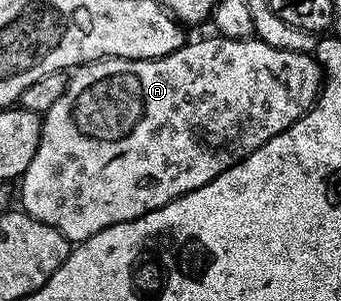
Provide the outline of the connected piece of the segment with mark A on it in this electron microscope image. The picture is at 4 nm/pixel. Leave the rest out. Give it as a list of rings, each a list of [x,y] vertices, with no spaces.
[[[253,36],[234,40],[233,38],[204,38],[201,42],[189,41],[161,58],[100,58],[97,62],[88,62],[85,66],[77,66],[68,74],[68,83],[54,103],[54,108],[42,115],[38,152],[34,152],[34,160],[30,160],[30,168],[26,168],[23,178],[19,179],[20,202],[25,214],[42,224],[50,224],[69,243],[79,244],[90,236],[110,228],[114,224],[133,222],[151,210],[162,208],[178,196],[190,192],[194,188],[202,188],[214,176],[226,172],[234,164],[238,164],[250,152],[262,148],[266,140],[286,132],[304,114],[308,113],[320,96],[322,85],[322,67],[312,54],[302,52],[286,52],[282,48],[270,48],[270,44],[261,42]]]

